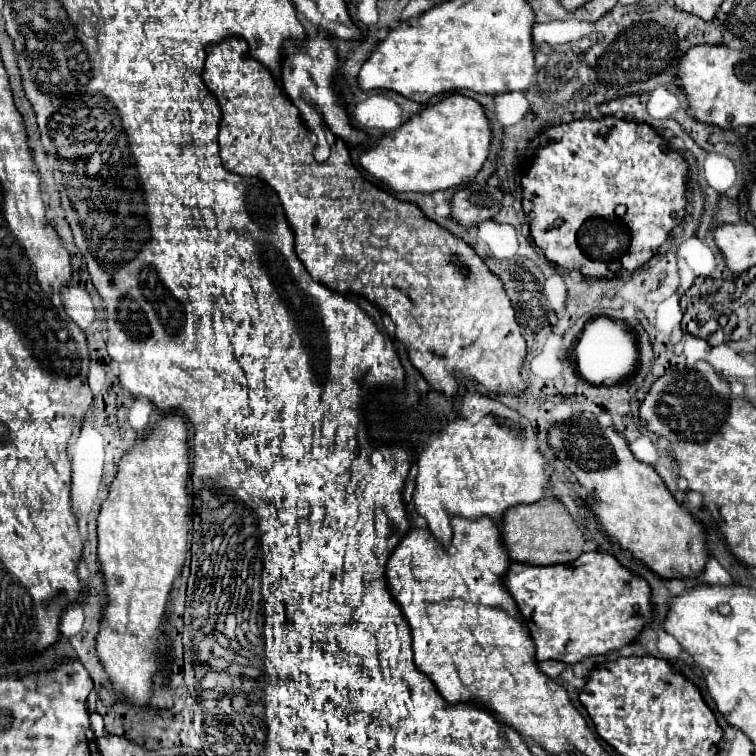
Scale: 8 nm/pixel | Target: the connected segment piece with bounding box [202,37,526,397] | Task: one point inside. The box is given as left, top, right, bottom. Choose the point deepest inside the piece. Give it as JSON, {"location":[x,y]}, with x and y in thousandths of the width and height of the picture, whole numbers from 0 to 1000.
{"location":[597,413]}

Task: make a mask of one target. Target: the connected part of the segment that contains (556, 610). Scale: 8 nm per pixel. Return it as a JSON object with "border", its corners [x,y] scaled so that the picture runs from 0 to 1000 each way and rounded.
{"border":[[[770,731],[759,745],[725,750],[677,745],[675,755],[669,755],[669,776],[675,776],[675,787],[680,787],[685,808],[690,808],[690,819],[696,819],[696,827],[701,829],[701,843],[709,856],[706,866],[712,866],[712,874],[733,872],[743,877],[762,877],[772,869],[804,866],[812,858],[833,853],[862,819],[857,771],[823,750],[807,731]]]}

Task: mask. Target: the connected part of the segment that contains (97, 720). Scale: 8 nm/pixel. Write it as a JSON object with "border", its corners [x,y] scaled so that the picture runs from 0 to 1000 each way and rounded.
{"border":[[[128,942],[119,944],[118,952],[119,963],[122,964],[126,976],[132,976],[142,972],[142,970],[138,970],[138,954],[132,944],[130,944]]]}

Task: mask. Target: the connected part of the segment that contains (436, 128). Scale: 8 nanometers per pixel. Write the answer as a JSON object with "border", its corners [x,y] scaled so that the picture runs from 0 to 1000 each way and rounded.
{"border":[[[601,123],[566,139],[500,189],[484,194],[476,202],[476,218],[521,253],[574,255],[624,239],[643,213],[648,184],[648,165],[638,139]]]}

